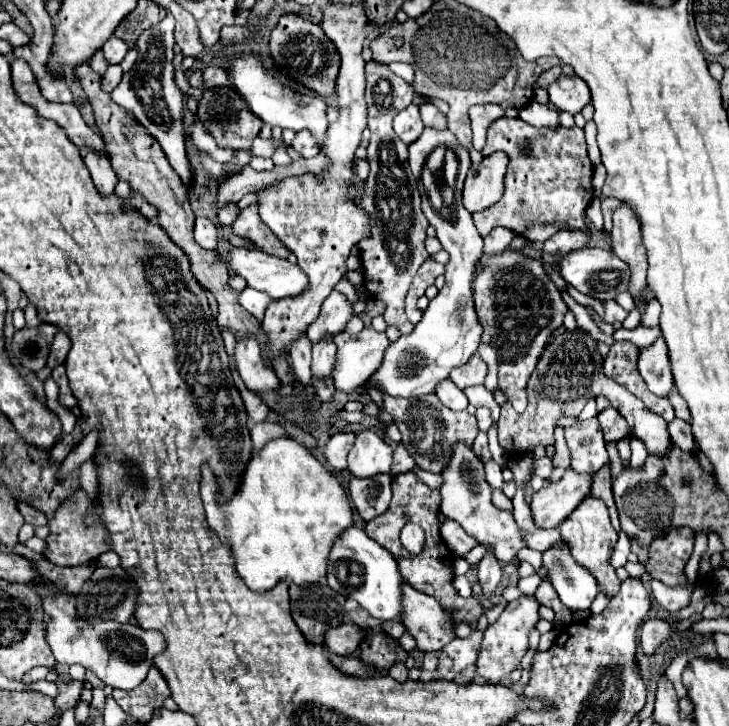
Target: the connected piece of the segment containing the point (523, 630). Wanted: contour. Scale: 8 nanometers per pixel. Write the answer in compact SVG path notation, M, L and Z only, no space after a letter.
M524 595L520 599L516 599L516 603L506 605L506 609L500 613L498 621L494 625L488 625L484 631L484 641L482 641L482 649L478 655L478 681L486 681L486 683L500 683L510 671L514 671L520 665L520 659L526 655L528 651L528 637L530 631L536 627L536 623L540 621L538 615L540 609L540 601L534 595Z

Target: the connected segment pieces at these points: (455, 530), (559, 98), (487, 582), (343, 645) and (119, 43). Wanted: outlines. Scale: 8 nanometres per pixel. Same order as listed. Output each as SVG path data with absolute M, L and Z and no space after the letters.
M446 519L440 525L440 533L442 533L442 539L448 545L448 549L458 557L464 557L470 549L474 549L478 545L478 541L474 537L468 537L464 533L464 529L460 529L460 525L456 525L456 521L452 521L452 519Z
M562 75L556 83L552 83L548 87L550 93L550 103L560 109L560 111L568 111L568 113L578 113L582 111L582 107L586 107L590 103L590 89L588 85L584 85L584 81L580 77L566 77Z
M488 549L484 559L478 563L478 583L482 585L482 595L490 597L496 591L500 579L502 579L502 565L494 557L492 549Z
M342 623L326 633L326 647L336 655L352 655L362 641L362 629L354 623Z
M112 35L112 37L104 43L102 51L104 51L104 57L106 57L108 63L120 63L120 61L124 59L124 55L128 53L128 45L126 45L122 39L118 39L118 37Z

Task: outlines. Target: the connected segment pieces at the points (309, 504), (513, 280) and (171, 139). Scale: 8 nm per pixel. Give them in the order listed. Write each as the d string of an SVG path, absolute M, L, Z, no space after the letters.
M286 437L272 439L260 451L252 451L236 493L224 501L220 501L222 487L218 483L218 477L212 473L210 465L204 463L200 495L204 501L208 525L218 533L220 541L230 547L236 561L236 571L254 591L272 589L276 581L286 577L287 581L292 579L298 585L318 583L326 575L328 549L332 547L332 541L340 535L342 529L352 525L354 515L354 507L338 479L308 449Z
M504 251L500 257L480 259L482 271L476 273L472 283L474 303L478 321L484 327L484 341L490 343L500 361L498 387L508 395L508 401L518 413L526 409L526 383L534 371L548 335L562 325L564 315L568 313L566 303L562 301L556 285L546 275L546 269L540 261L524 261L518 251Z
M168 13L162 23L146 29L138 41L138 59L134 67L122 75L120 85L112 91L112 99L122 105L136 121L140 121L152 137L162 145L170 165L180 175L182 183L188 187L192 171L186 159L184 147L184 127L182 127L182 91L174 85L174 17Z

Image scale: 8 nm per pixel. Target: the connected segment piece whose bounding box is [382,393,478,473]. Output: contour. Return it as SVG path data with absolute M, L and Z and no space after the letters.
M382 393L382 397L384 397L384 411L388 411L392 415L394 425L402 433L402 445L414 457L416 465L422 467L424 471L440 473L440 469L444 469L444 465L448 465L448 461L450 461L452 445L456 441L468 441L468 445L472 445L472 441L478 433L474 415L470 415L468 411L452 411L452 409L444 407L434 393L422 395L422 397L410 397L410 399L392 397L388 393Z

